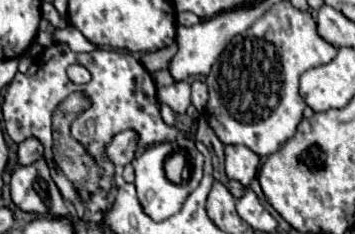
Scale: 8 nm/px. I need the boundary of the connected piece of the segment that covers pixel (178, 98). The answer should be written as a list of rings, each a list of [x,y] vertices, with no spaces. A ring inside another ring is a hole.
[[[174,83],[170,87],[164,87],[158,93],[160,103],[166,103],[174,113],[186,113],[186,107],[190,105],[190,83]]]

